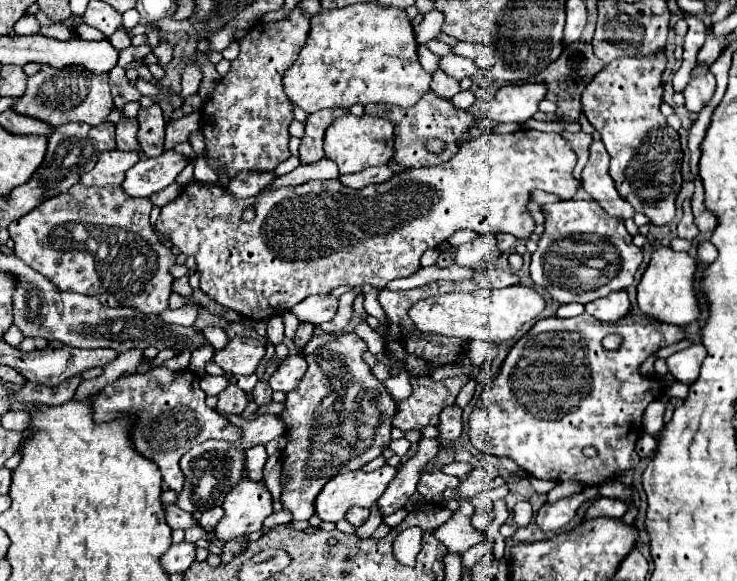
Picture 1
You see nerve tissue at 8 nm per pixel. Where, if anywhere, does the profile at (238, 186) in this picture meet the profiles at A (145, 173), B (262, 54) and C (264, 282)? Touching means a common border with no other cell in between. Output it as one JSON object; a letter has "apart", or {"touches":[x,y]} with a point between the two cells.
{"A":"apart","B":{"touches":[251,172]},"C":{"touches":[250,196]}}

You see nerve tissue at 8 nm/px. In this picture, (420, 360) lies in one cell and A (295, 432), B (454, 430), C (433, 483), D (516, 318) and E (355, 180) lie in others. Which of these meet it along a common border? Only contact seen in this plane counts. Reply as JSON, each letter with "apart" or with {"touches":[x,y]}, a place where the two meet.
{"A":{"touches":[394,415]},"B":{"touches":[441,411]},"C":"apart","D":{"touches":[449,293]},"E":"apart"}

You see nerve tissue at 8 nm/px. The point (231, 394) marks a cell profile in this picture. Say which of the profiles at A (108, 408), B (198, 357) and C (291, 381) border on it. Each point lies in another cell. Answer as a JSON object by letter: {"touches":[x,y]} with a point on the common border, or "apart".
{"A":{"touches":[220,413]},"B":"apart","C":"apart"}

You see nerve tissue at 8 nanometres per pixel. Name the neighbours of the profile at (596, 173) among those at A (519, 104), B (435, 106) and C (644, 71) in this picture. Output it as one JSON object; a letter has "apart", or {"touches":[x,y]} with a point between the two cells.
{"A":"apart","B":"apart","C":{"touches":[612,178]}}

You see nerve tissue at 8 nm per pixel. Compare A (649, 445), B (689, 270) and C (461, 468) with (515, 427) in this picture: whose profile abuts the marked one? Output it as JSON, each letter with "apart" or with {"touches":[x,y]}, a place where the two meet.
{"A":{"touches":[636,444]},"B":{"touches":[660,320]},"C":"apart"}

